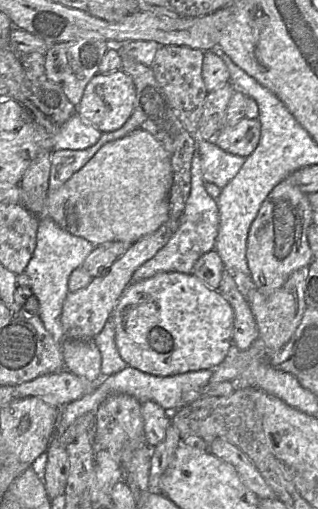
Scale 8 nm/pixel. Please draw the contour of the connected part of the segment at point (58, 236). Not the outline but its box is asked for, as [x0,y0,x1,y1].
[24,217,95,344]

